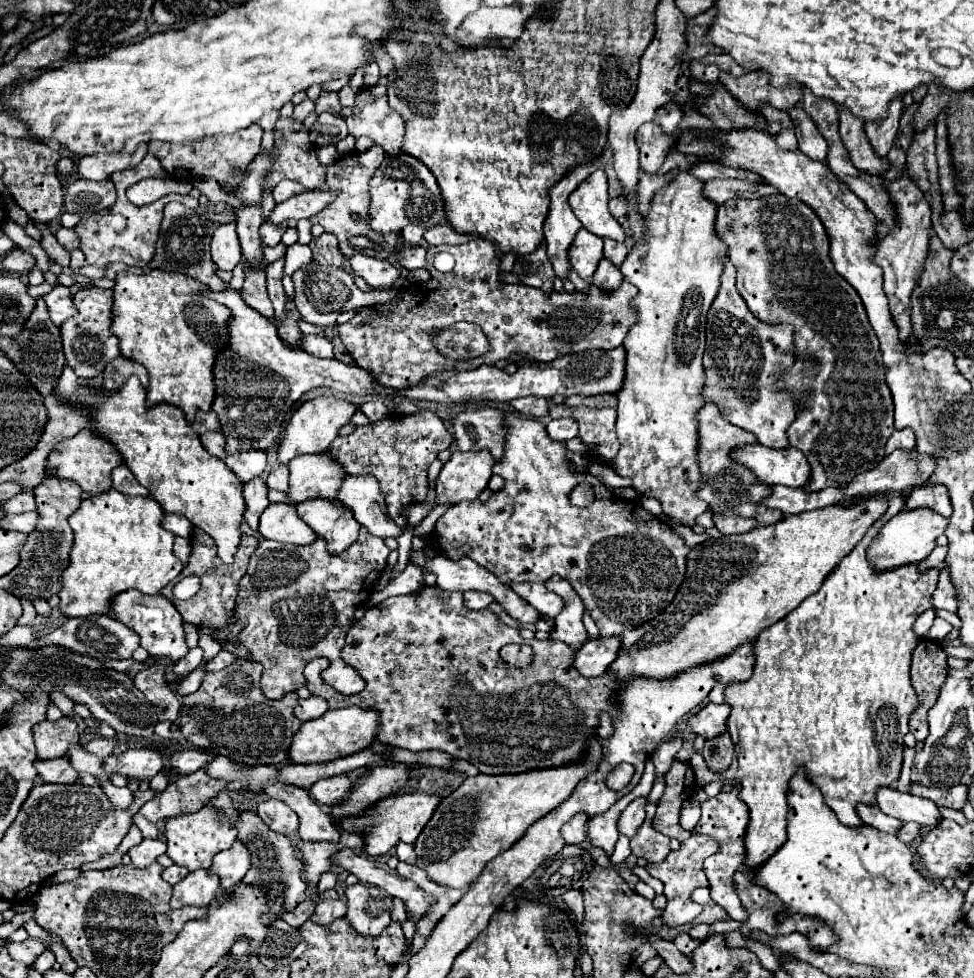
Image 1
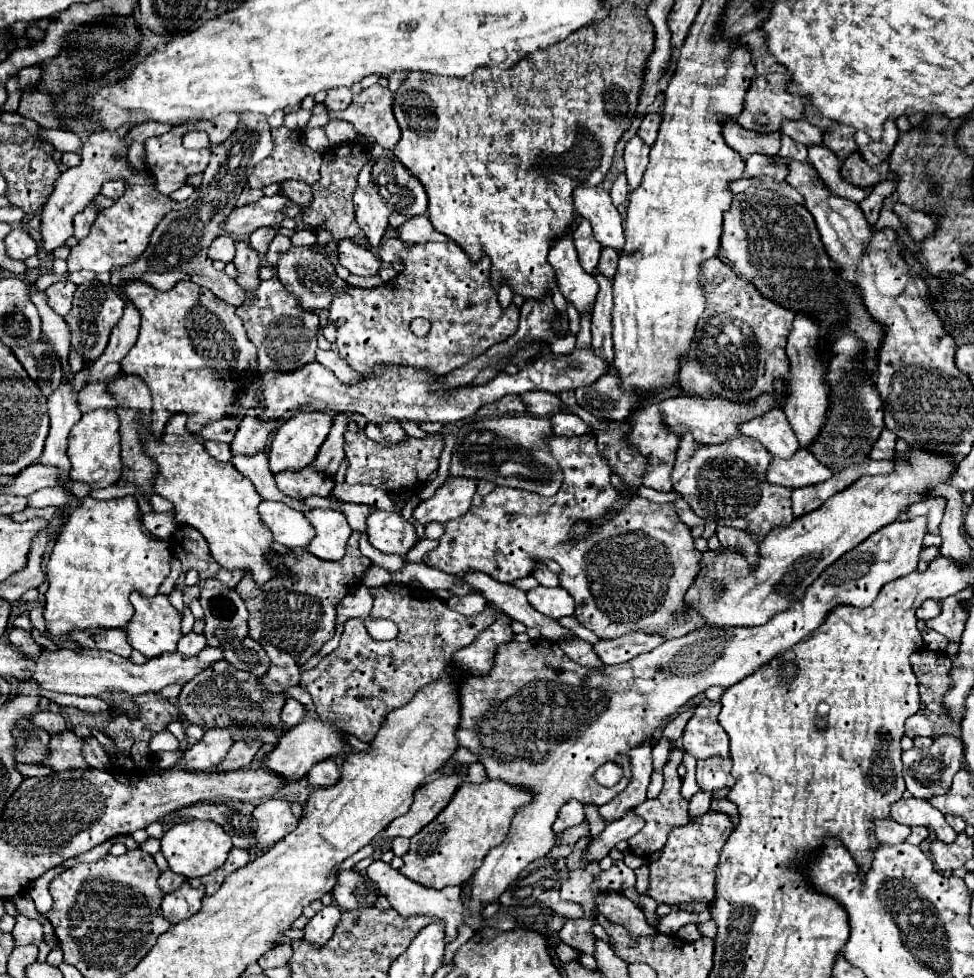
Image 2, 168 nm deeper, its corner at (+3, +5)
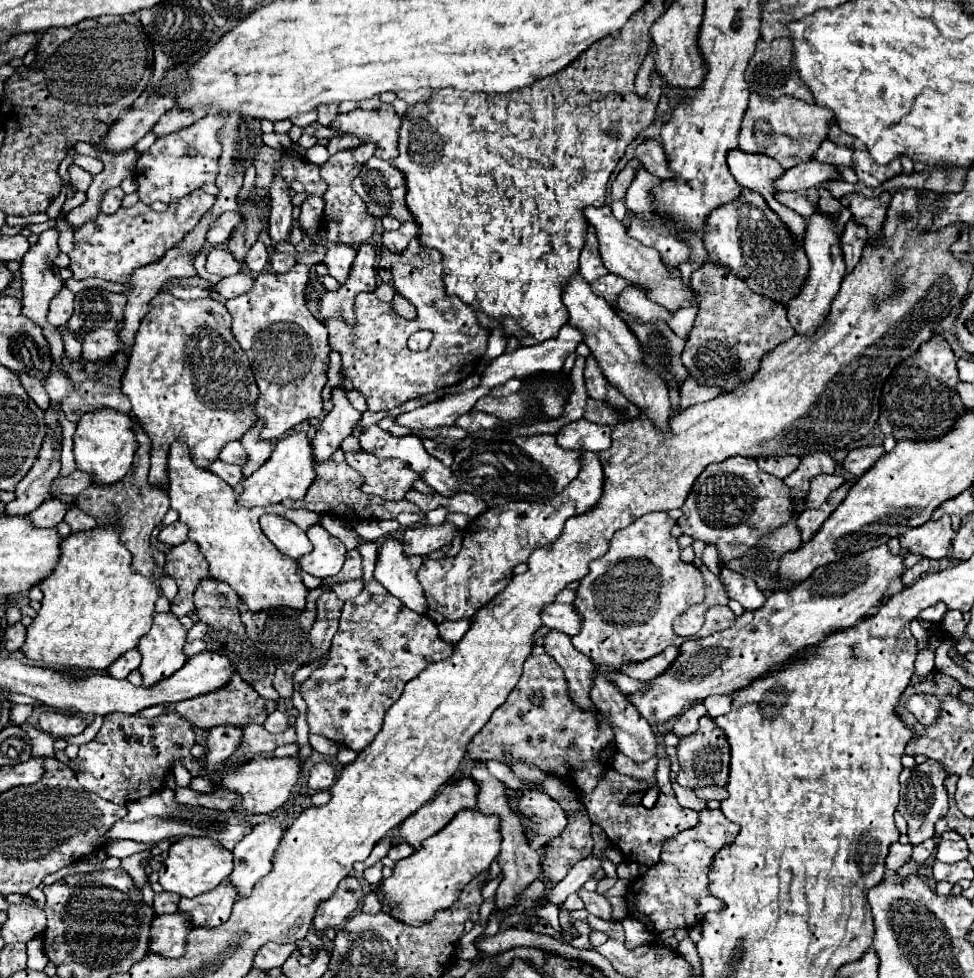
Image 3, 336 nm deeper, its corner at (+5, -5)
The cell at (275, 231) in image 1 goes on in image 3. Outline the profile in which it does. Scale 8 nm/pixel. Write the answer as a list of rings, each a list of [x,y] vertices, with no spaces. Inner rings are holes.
[[[257,242],[245,256],[245,266],[251,270],[251,272],[261,272],[267,264],[267,248],[263,242]]]

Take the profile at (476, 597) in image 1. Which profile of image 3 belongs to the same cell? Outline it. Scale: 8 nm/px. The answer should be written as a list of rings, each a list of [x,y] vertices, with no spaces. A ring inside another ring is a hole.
[[[445,620],[443,624],[439,624],[441,640],[451,642],[451,644],[457,644],[467,630],[469,630],[469,620],[455,620],[455,622]]]

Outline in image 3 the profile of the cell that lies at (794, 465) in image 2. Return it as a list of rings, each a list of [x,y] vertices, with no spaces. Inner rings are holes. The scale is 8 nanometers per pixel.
[[[817,476],[811,480],[811,492],[805,500],[807,508],[819,508],[829,496],[831,492],[835,492],[837,488],[841,488],[841,484],[845,484],[845,478],[843,476]]]

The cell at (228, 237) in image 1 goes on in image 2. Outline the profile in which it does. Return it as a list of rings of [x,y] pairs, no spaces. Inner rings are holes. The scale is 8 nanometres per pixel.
[[[219,236],[213,240],[213,244],[209,246],[209,256],[213,260],[221,260],[221,262],[231,262],[235,256],[235,240],[231,236]]]

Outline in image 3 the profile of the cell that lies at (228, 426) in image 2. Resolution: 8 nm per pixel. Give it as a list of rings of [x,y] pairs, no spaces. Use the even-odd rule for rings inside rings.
[[[229,442],[229,444],[221,450],[219,458],[221,458],[223,462],[227,462],[227,464],[237,464],[237,466],[245,464],[245,460],[247,460],[245,450],[241,448],[241,444],[239,444],[239,442]]]

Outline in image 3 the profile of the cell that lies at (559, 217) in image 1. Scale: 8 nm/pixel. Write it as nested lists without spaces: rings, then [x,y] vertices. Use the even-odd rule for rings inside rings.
[[[575,274],[565,286],[563,304],[569,312],[569,324],[585,334],[585,344],[589,346],[591,354],[599,362],[603,376],[609,380],[609,384],[615,386],[631,404],[643,410],[657,430],[669,432],[669,418],[671,418],[669,390],[661,380],[661,376],[643,364],[643,356],[641,356],[643,352],[637,344],[637,338],[627,328],[627,324],[619,318],[619,314],[611,308],[611,304],[595,296],[581,274]]]

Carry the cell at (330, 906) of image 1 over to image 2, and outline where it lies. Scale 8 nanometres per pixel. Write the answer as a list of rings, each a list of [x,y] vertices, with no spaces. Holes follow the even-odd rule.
[[[333,904],[323,906],[323,910],[317,912],[303,928],[305,940],[311,944],[317,944],[317,946],[323,946],[333,936],[333,930],[335,930],[335,924],[339,922],[339,916],[341,916],[341,910],[337,906],[333,906]]]

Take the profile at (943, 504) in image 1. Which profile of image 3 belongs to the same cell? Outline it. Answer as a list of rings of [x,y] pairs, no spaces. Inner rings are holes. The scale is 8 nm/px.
[[[943,516],[941,520],[929,520],[923,526],[907,530],[899,542],[901,550],[907,550],[911,554],[919,554],[923,558],[941,560],[951,554],[951,542],[955,538],[955,532],[951,528],[951,518]]]

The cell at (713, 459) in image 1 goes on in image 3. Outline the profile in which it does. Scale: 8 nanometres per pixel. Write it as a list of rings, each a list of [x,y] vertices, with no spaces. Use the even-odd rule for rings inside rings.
[[[735,456],[721,464],[711,464],[703,470],[703,474],[695,480],[685,504],[683,504],[683,516],[677,520],[683,534],[691,536],[693,540],[703,540],[705,544],[715,544],[719,552],[719,564],[743,556],[763,534],[773,532],[773,528],[785,524],[791,516],[791,500],[789,500],[789,488],[783,480],[769,476],[757,466],[757,460]]]

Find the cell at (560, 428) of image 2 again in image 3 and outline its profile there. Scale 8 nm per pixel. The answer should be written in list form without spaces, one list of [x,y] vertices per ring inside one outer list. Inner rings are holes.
[[[585,418],[563,426],[557,434],[557,442],[565,450],[591,450],[601,452],[611,444],[611,426],[593,424]]]

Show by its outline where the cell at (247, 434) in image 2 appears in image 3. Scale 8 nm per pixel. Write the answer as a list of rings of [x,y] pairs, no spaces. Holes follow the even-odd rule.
[[[323,242],[315,244],[315,252],[311,254],[301,254],[297,258],[297,264],[285,272],[285,274],[259,274],[255,278],[255,284],[249,292],[231,298],[225,302],[229,314],[233,316],[231,332],[243,352],[247,354],[257,386],[259,386],[259,400],[255,404],[255,414],[257,420],[265,422],[263,428],[263,438],[265,440],[277,440],[281,438],[287,430],[293,426],[301,424],[303,420],[311,420],[321,416],[323,412],[323,400],[321,400],[321,390],[327,384],[327,366],[329,366],[329,340],[327,340],[327,328],[321,324],[305,306],[305,286],[309,282],[309,266],[321,264],[325,258],[327,246]]]

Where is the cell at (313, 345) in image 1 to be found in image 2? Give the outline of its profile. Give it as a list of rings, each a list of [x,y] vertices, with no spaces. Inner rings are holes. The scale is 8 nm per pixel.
[[[317,350],[315,360],[321,362],[323,366],[327,366],[329,370],[333,370],[335,376],[341,378],[341,382],[349,382],[349,380],[357,378],[357,374],[351,370],[351,366],[347,366],[347,362],[333,350]]]

